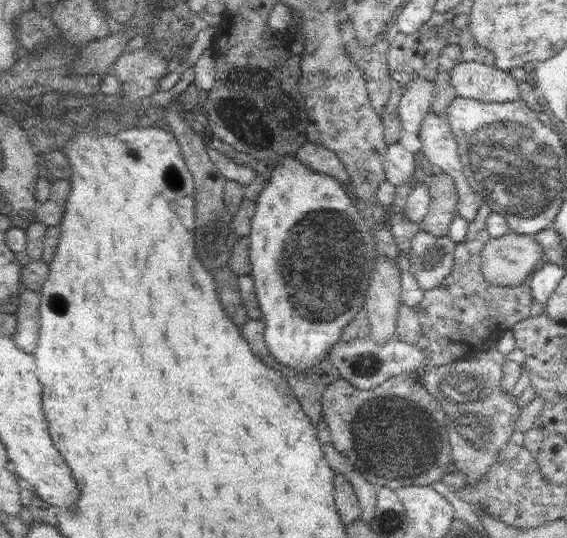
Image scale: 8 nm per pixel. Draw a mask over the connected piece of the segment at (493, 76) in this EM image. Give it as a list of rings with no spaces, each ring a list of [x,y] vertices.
[[[459,62],[451,70],[451,86],[461,98],[479,102],[515,102],[519,100],[519,84],[509,72],[499,70],[495,64]]]

